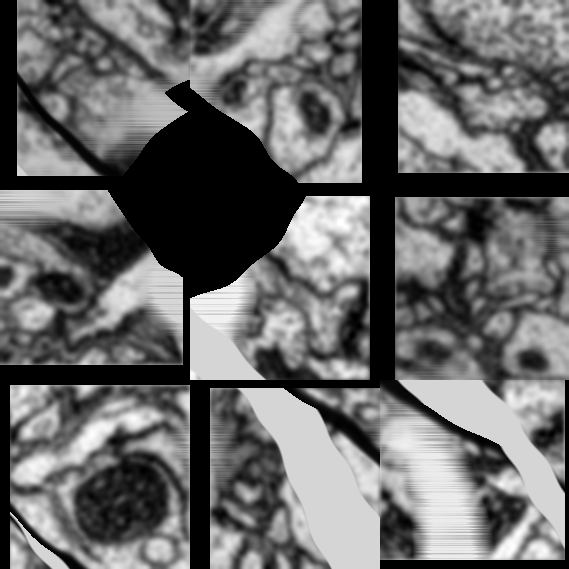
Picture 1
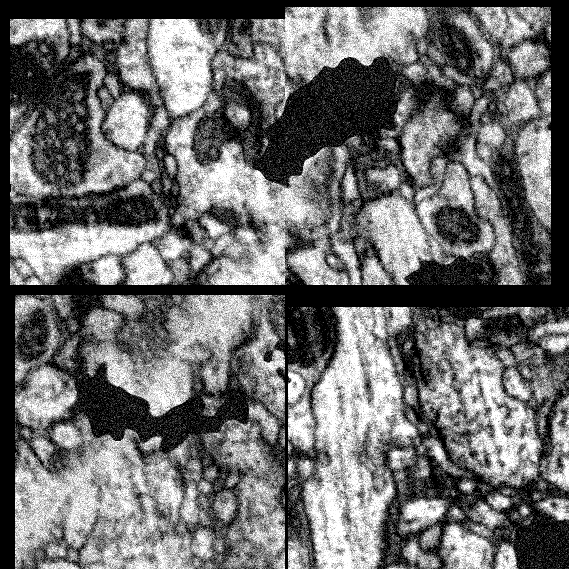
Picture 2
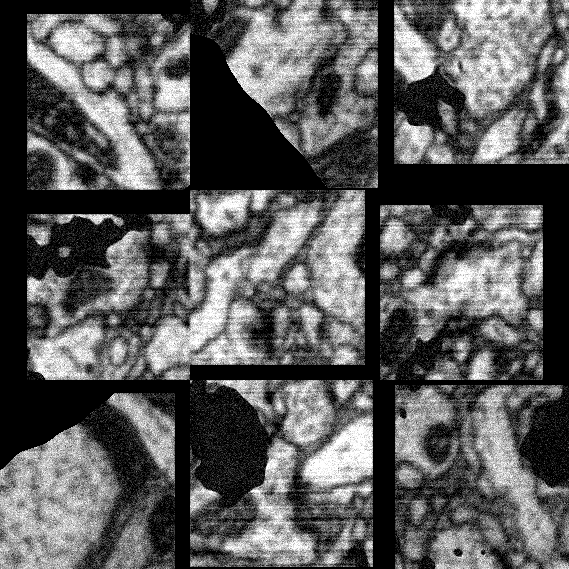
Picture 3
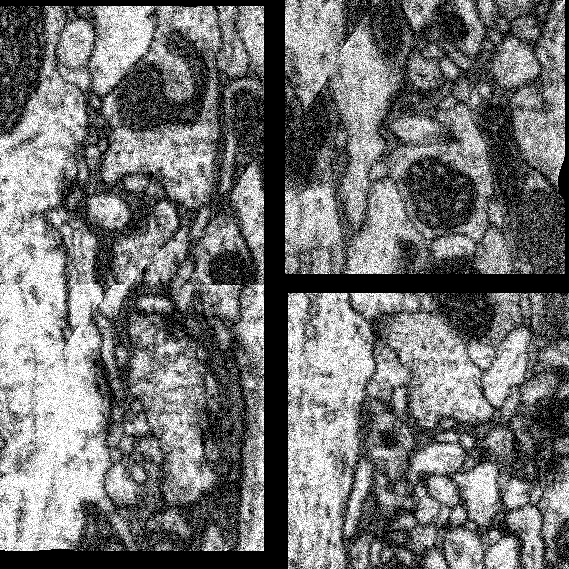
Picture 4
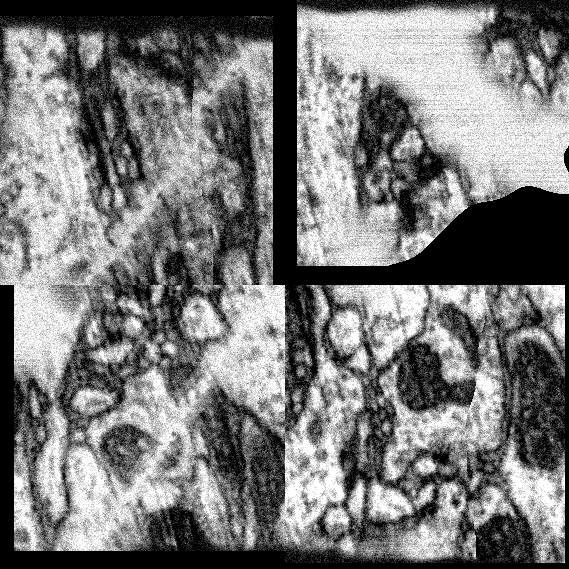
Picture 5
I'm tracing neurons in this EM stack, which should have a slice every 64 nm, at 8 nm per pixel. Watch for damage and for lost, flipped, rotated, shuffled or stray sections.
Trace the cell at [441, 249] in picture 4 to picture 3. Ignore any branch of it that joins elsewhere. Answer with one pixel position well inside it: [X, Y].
[416, 133]

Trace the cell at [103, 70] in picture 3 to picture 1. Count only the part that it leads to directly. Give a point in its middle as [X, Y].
[317, 22]

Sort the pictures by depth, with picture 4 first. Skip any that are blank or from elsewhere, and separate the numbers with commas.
4, 5, 2, 1, 3

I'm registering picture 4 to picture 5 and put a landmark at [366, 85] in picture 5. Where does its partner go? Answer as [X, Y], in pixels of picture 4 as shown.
[358, 459]

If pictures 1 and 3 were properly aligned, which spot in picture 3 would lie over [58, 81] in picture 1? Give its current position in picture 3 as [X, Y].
[321, 351]

